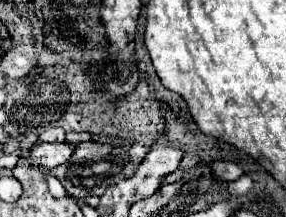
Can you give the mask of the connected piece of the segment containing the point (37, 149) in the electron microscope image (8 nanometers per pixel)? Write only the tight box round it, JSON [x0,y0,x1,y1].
[32,143,76,169]

